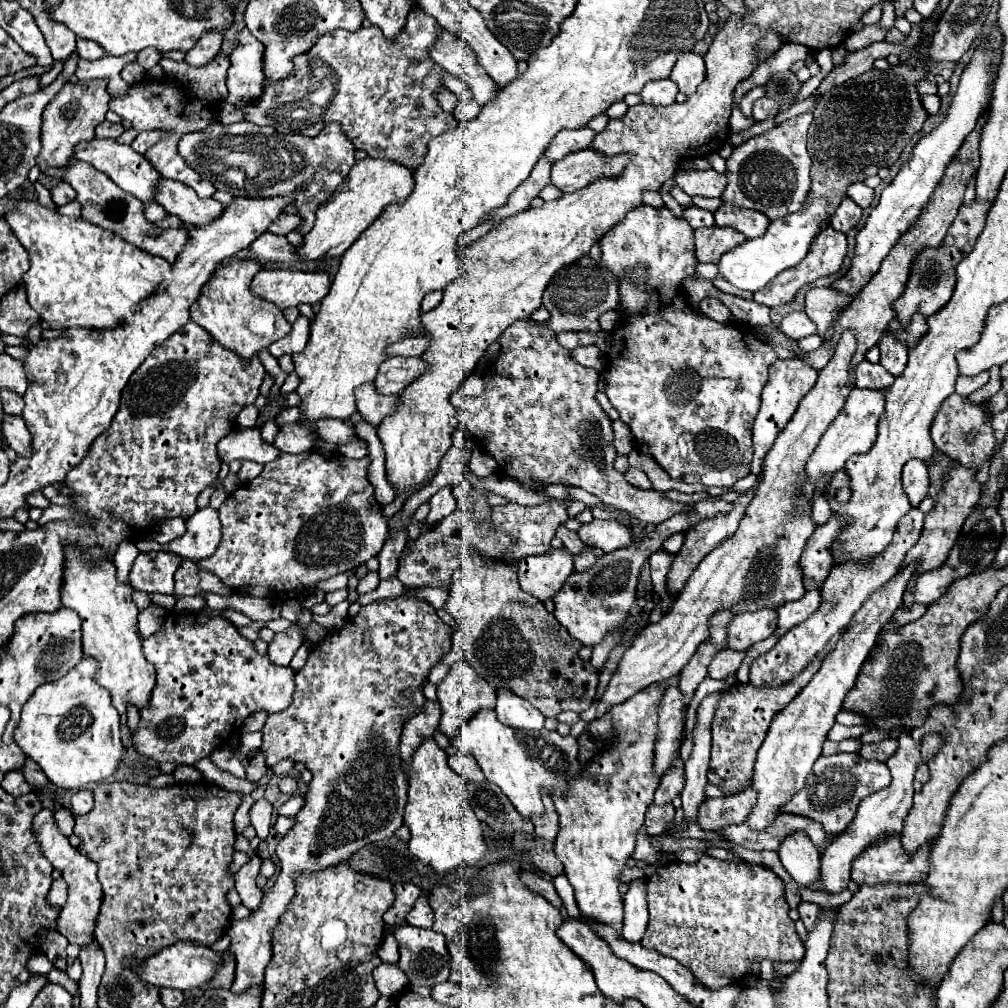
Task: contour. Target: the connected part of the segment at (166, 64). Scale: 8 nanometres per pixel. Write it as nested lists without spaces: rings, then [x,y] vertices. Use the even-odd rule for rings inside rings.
[[[218,54],[212,64],[206,64],[204,68],[194,68],[186,62],[174,62],[168,58],[162,58],[160,66],[168,76],[184,82],[184,86],[198,98],[216,102],[224,102],[228,98],[226,70],[230,66],[230,60],[226,54]]]

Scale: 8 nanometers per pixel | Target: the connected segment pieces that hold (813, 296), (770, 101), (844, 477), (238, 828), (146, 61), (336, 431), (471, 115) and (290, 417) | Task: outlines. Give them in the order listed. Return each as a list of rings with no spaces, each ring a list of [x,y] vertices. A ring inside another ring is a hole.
[[[832,286],[828,288],[812,288],[805,297],[805,313],[818,326],[818,336],[824,336],[834,318],[842,308],[846,308],[854,300],[854,294],[844,294]]]
[[[764,96],[764,98],[760,98],[760,100],[756,100],[756,102],[754,102],[752,116],[754,116],[754,120],[756,120],[756,122],[766,120],[766,118],[770,118],[770,116],[774,116],[774,114],[778,114],[778,102],[776,102],[774,98]]]
[[[839,470],[836,472],[830,481],[830,488],[828,488],[826,492],[827,498],[832,498],[833,495],[835,495],[837,488],[842,487],[843,485],[847,485],[847,482],[849,482],[849,480],[850,478],[844,470]]]
[[[244,794],[244,798],[242,798],[242,802],[234,816],[234,828],[238,836],[242,836],[246,826],[250,826],[250,808],[252,808],[252,804],[254,804],[254,798],[250,794]]]
[[[144,48],[142,52],[138,52],[138,58],[136,58],[136,64],[140,64],[144,70],[150,70],[152,66],[158,64],[158,60],[162,58],[162,54],[154,48]]]
[[[320,420],[316,424],[316,434],[320,440],[326,440],[330,444],[336,444],[336,446],[342,446],[342,444],[348,444],[352,440],[356,440],[356,430],[350,422],[344,422],[344,420]]]
[[[470,100],[470,102],[460,102],[458,108],[456,108],[456,112],[454,112],[454,116],[456,116],[458,120],[474,120],[478,114],[480,114],[480,106],[478,106],[474,100]]]
[[[284,408],[274,420],[278,426],[284,426],[284,424],[290,424],[290,422],[296,422],[300,416],[300,410],[298,408]]]

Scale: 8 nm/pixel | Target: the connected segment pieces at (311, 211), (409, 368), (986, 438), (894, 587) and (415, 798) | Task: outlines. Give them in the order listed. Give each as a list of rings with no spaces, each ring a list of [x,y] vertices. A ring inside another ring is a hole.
[[[250,122],[234,124],[210,124],[204,132],[188,132],[178,142],[178,154],[188,162],[190,168],[200,176],[212,180],[216,190],[226,190],[234,196],[266,198],[266,196],[296,196],[294,206],[302,218],[296,228],[306,236],[316,220],[316,210],[322,206],[338,184],[344,180],[354,158],[354,144],[344,136],[340,124],[328,124],[318,136],[296,136],[278,134],[272,128],[260,128]],[[260,140],[260,146],[256,144]],[[232,156],[244,158],[240,166],[232,166]]]
[[[394,356],[380,366],[378,378],[374,382],[376,392],[378,394],[398,394],[408,384],[412,384],[418,376],[422,376],[428,368],[430,366],[424,358]]]
[[[952,394],[944,400],[944,406],[940,406],[940,410],[932,422],[930,434],[940,452],[948,454],[950,458],[958,460],[962,466],[968,466],[976,472],[988,462],[988,458],[994,454],[994,450],[998,446],[994,428],[992,428],[992,412],[984,404],[974,404],[966,396],[960,396],[960,394]],[[972,432],[976,436],[970,442],[968,436]]]
[[[904,568],[888,584],[884,584],[884,588],[876,590],[876,594],[872,594],[868,602],[864,602],[864,606],[860,608],[860,612],[856,612],[852,624],[848,624],[846,632],[842,634],[834,650],[828,652],[826,658],[822,660],[820,670],[814,674],[808,686],[782,712],[774,716],[754,764],[752,788],[756,788],[758,800],[746,818],[746,824],[752,830],[766,830],[776,820],[776,816],[780,816],[780,808],[800,788],[804,788],[804,780],[808,778],[814,762],[822,754],[826,734],[834,726],[836,722],[834,718],[842,710],[842,700],[852,690],[858,672],[862,668],[862,662],[876,646],[876,640],[884,624],[888,624],[892,620],[892,614],[900,608],[902,594],[910,576],[912,568]]]
[[[434,738],[424,740],[414,752],[408,776],[408,804],[404,810],[404,824],[412,832],[408,848],[438,874],[452,872],[458,866],[478,866],[478,862],[490,852],[480,822],[468,804],[466,782],[448,764],[446,752],[434,742]]]

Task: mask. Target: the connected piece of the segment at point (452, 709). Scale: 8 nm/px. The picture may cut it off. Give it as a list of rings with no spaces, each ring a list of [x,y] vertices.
[[[458,662],[448,676],[438,684],[438,702],[442,706],[442,720],[438,730],[446,736],[446,738],[456,738],[456,732],[460,732],[460,728],[464,726],[466,720],[470,720],[472,716],[476,716],[476,712],[484,710],[484,708],[494,708],[496,704],[496,690],[492,686],[488,686],[470,666],[468,662]]]

